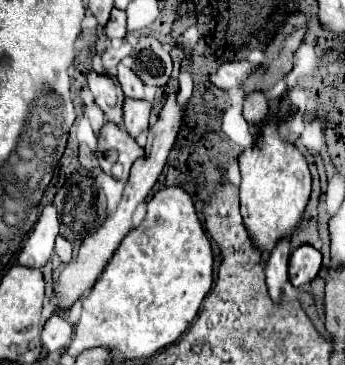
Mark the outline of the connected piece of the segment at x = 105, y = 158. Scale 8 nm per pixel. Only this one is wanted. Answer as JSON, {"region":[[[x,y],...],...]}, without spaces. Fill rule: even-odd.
{"region":[[[106,122],[98,138],[96,156],[100,160],[100,168],[108,176],[126,182],[132,162],[144,156],[144,148],[138,146],[136,140],[128,136],[128,132],[122,126]]]}

